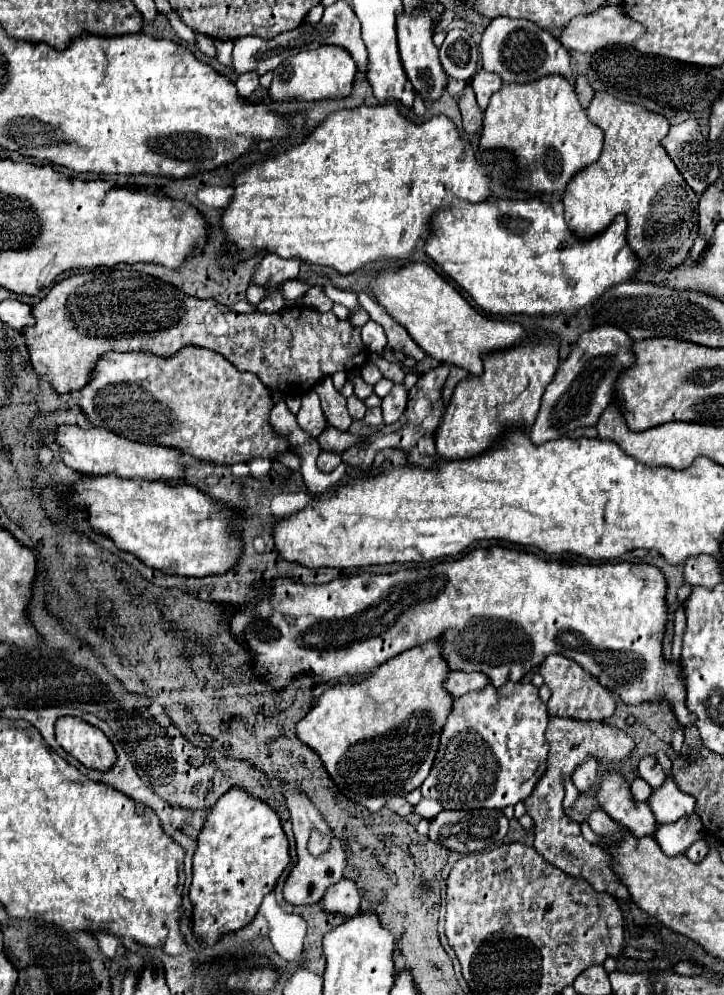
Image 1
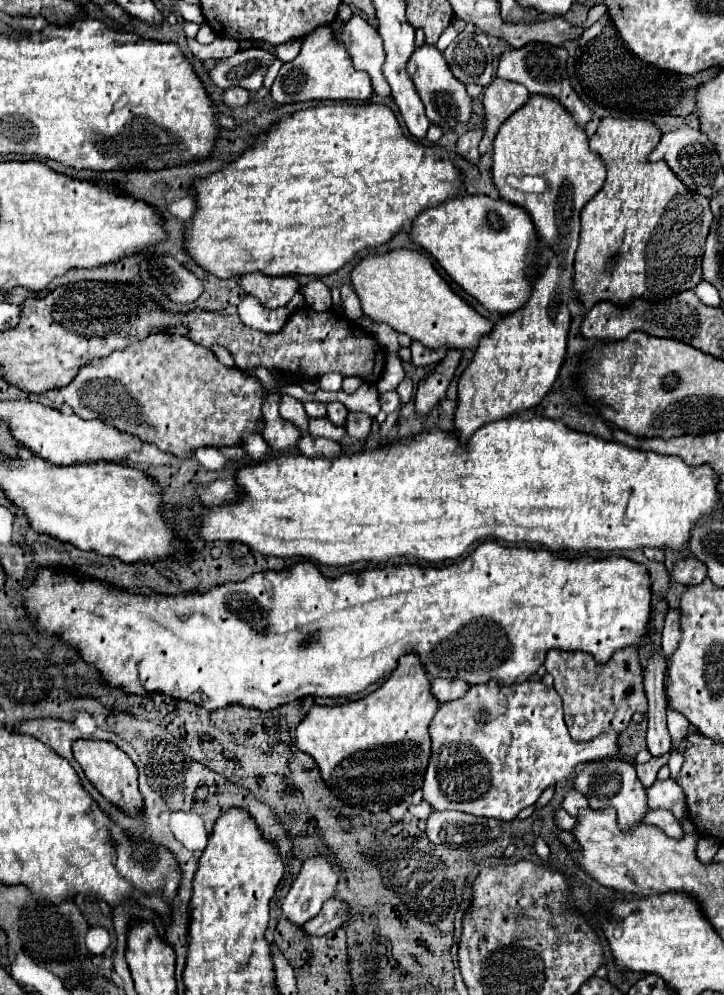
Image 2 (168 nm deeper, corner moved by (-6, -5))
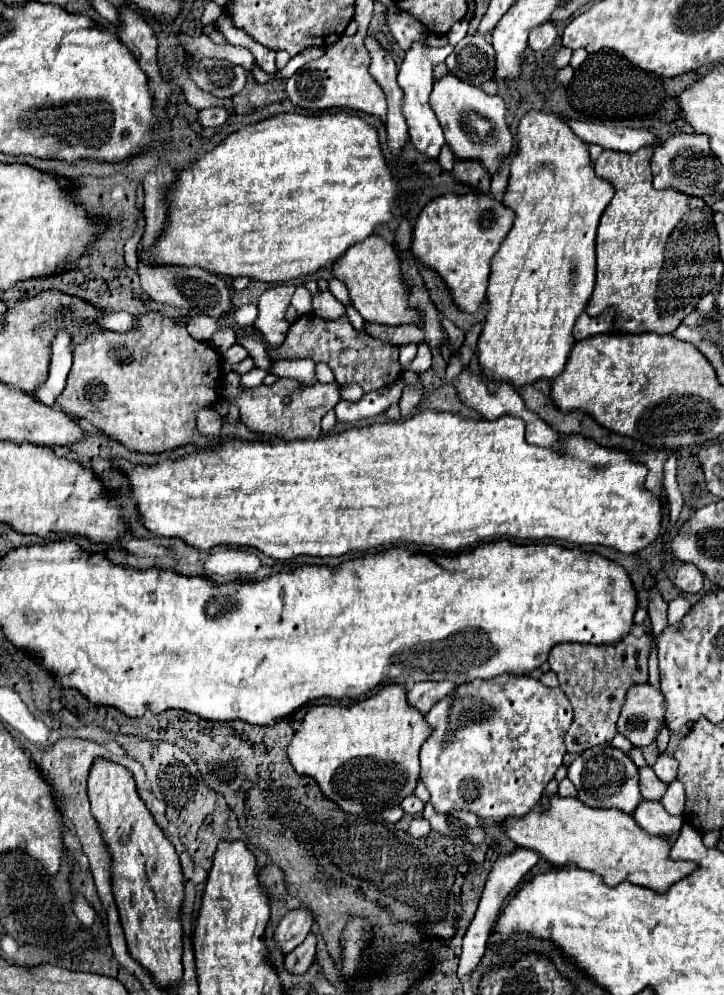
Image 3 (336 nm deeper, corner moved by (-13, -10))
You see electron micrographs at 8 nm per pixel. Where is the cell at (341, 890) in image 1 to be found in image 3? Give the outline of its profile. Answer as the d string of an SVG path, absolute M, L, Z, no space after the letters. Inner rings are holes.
M311 933L299 947L295 947L295 951L285 955L285 967L295 975L303 975L315 961L315 949L317 949L317 939Z

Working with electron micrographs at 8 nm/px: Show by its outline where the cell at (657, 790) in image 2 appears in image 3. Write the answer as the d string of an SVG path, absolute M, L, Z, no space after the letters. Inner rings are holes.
M651 767L639 769L639 781L641 781L643 799L647 799L647 801L661 801L661 797L665 795L665 791L669 787L661 779L657 779L657 775L653 773Z

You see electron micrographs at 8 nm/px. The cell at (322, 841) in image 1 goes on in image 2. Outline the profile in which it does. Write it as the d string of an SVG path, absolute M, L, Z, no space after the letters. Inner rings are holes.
M322 856L308 858L284 898L284 918L294 926L304 926L320 912L322 904L332 898L336 884L338 876Z

